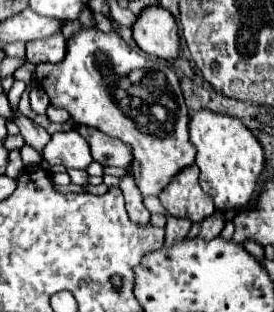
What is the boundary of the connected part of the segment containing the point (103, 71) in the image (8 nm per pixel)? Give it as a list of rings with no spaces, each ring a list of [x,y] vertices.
[[[82,28],[72,40],[68,40],[66,58],[60,64],[38,64],[36,78],[42,80],[42,88],[50,96],[50,104],[54,108],[66,110],[82,126],[98,128],[104,134],[132,146],[134,164],[130,172],[142,196],[160,196],[160,192],[172,182],[172,178],[180,170],[194,164],[196,148],[188,136],[190,118],[174,70],[162,60],[134,52],[114,30],[100,32],[98,28]]]

